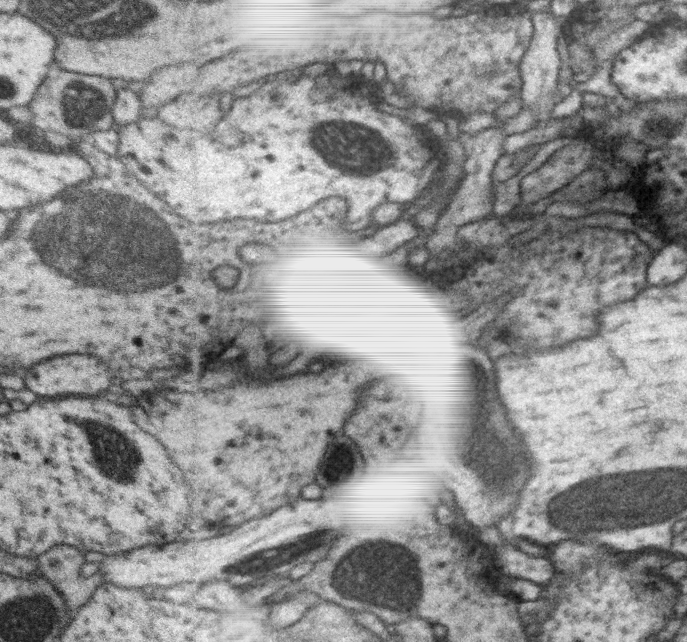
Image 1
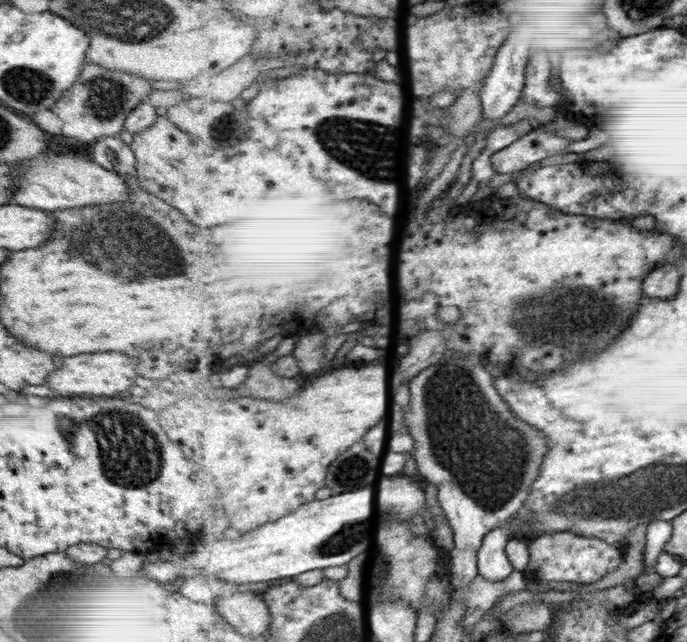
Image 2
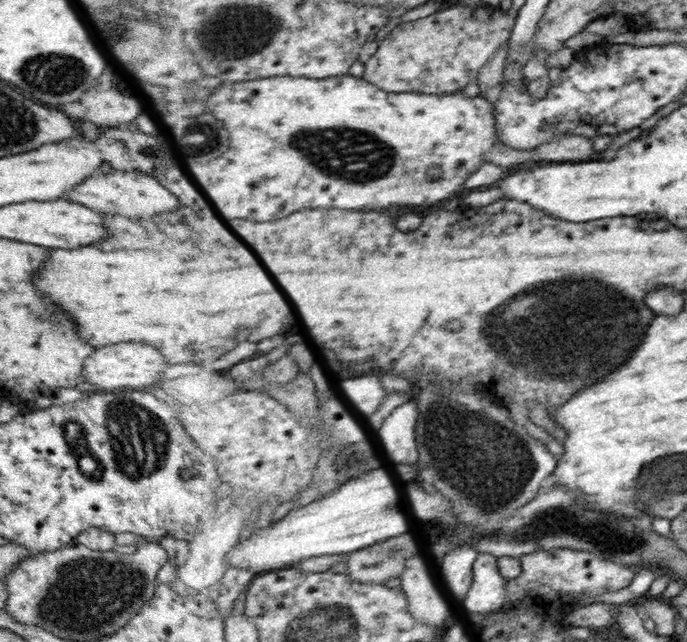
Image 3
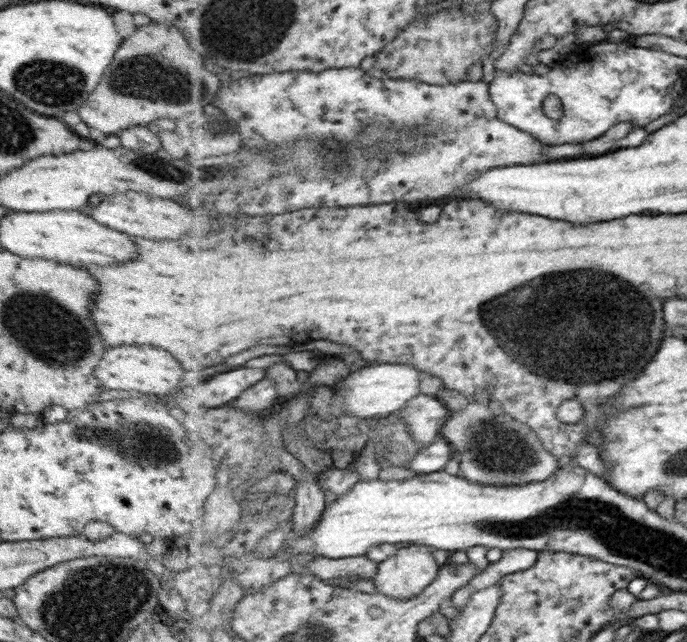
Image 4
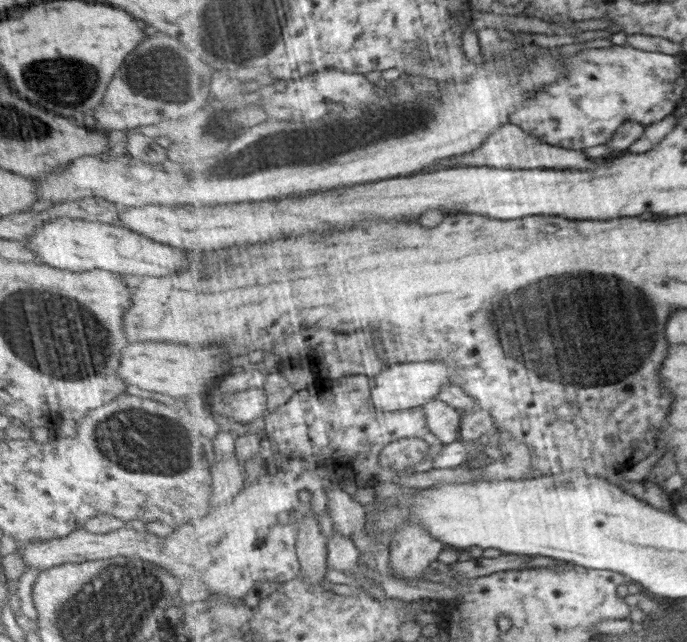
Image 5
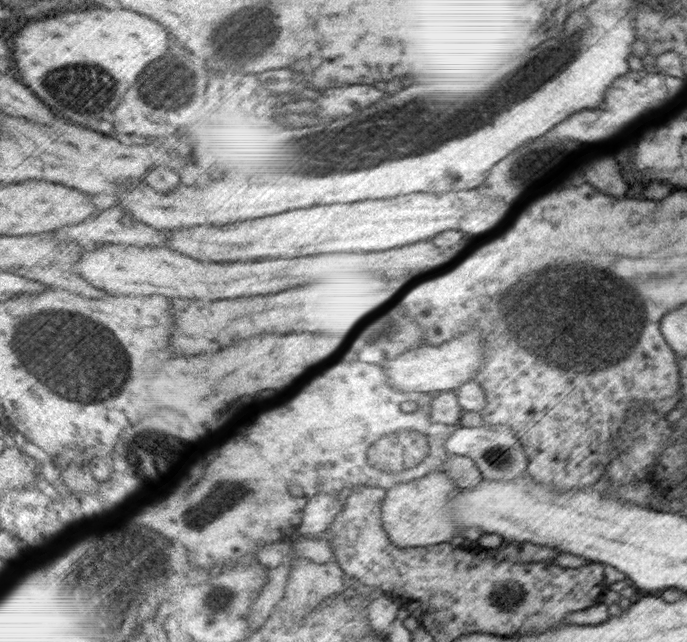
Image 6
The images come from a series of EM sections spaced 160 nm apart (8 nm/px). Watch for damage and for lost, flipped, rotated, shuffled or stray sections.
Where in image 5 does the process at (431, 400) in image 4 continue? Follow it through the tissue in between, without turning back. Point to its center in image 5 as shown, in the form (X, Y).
(445, 421)

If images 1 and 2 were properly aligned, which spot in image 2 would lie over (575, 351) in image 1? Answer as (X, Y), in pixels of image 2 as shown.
(567, 351)

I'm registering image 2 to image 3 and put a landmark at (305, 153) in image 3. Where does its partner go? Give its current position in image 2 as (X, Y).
(331, 148)

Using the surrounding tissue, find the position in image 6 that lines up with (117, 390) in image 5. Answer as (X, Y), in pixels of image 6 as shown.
(131, 412)

